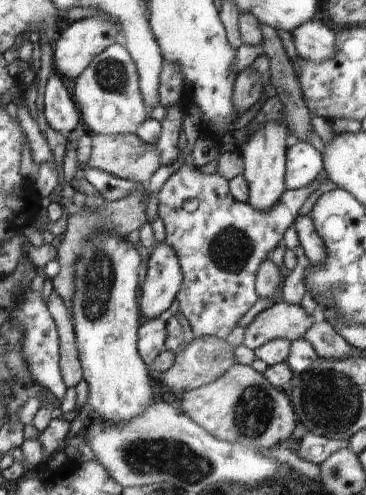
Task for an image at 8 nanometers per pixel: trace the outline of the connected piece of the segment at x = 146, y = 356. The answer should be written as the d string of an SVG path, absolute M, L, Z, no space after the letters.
M158 318L147 319L140 329L138 349L144 362L151 364L166 349L167 324Z

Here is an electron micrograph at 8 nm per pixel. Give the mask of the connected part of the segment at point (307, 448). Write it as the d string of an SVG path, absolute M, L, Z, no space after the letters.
M311 432L305 433L300 440L297 455L302 460L319 465L341 448L349 448L349 440L329 439Z

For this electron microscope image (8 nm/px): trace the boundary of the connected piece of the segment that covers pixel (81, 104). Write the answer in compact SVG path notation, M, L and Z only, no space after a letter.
M122 40L103 50L84 69L84 72L79 74L78 78L75 78L74 92L73 99L81 116L82 127L89 134L112 136L116 136L116 134L134 134L148 118L147 107L143 102L142 88L139 86L138 67Z

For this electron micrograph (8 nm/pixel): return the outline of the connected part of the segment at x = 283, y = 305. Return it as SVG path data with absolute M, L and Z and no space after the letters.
M278 301L252 319L244 332L242 345L255 350L278 338L302 339L318 317L308 314L301 305Z

